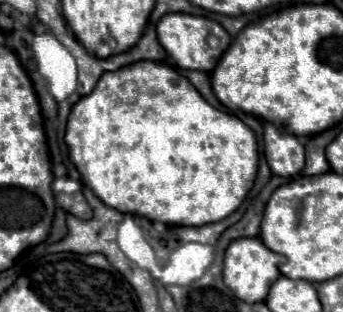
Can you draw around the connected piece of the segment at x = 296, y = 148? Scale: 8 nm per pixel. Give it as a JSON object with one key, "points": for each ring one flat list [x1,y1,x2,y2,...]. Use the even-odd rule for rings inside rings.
{"points":[[265,123,263,131,265,159,275,175,295,177,305,165,305,149,295,135,279,131,275,125]]}

